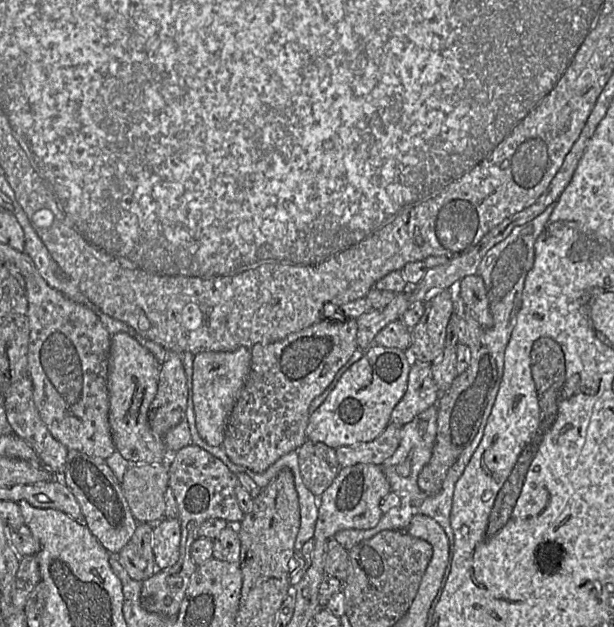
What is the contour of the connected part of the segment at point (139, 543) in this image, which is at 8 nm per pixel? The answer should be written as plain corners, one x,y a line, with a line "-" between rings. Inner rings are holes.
138,523
133,537
118,554
119,562
134,580
144,581
160,571
153,552
153,530
158,524
-
139,558
144,558
148,563
143,570
136,565

